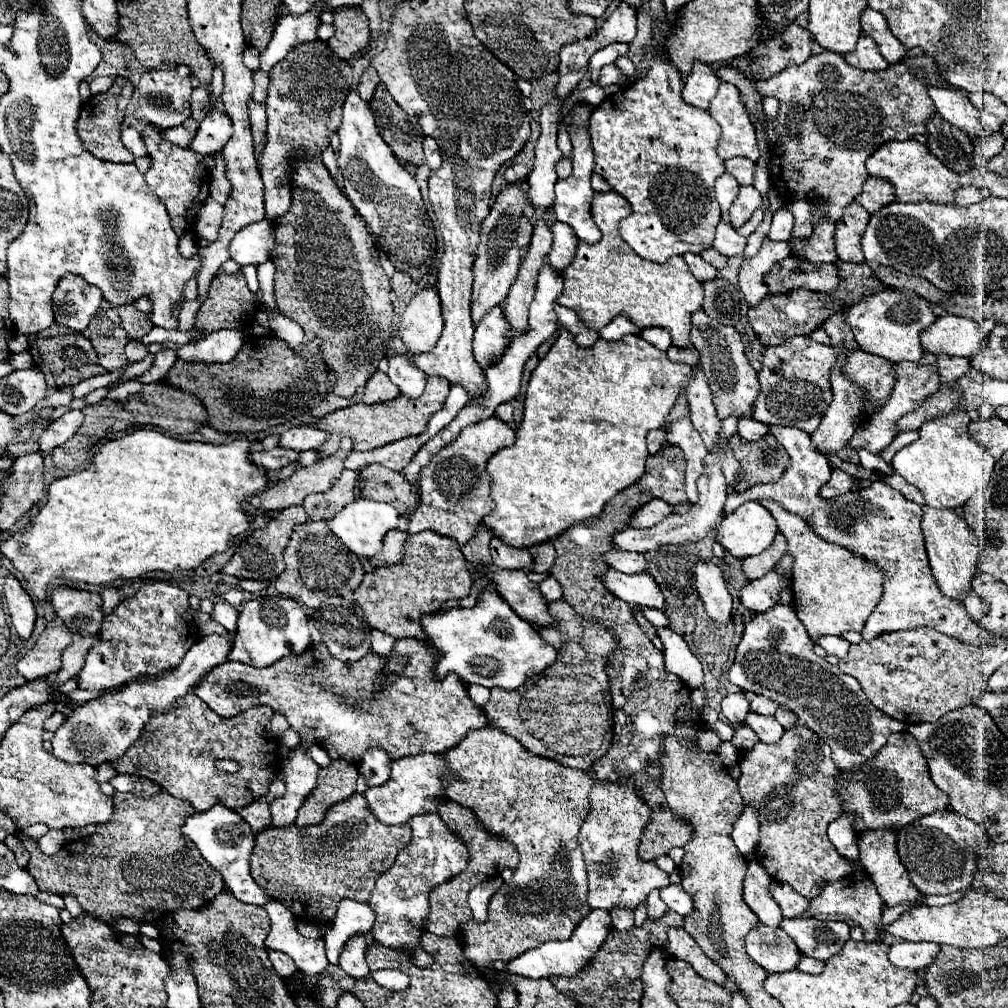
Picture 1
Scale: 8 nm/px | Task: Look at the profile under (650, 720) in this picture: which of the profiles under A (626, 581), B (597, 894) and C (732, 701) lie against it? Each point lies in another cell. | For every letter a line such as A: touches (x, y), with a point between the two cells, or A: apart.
A: touches (613, 593)
B: touches (644, 803)
C: apart

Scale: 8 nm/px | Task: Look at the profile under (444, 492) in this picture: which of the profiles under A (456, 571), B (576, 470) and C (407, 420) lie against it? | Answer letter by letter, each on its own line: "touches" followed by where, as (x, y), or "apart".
A: touches (442, 535)
B: touches (500, 449)
C: apart

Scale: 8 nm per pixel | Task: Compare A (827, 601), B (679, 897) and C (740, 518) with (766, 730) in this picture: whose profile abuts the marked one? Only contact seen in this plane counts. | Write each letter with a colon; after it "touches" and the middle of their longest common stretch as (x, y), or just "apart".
A: apart
B: apart
C: apart

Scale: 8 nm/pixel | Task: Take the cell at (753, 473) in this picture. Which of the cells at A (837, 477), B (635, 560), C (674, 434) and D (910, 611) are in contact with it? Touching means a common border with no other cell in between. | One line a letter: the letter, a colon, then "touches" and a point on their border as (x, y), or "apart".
A: apart
B: apart
C: apart
D: touches (779, 477)

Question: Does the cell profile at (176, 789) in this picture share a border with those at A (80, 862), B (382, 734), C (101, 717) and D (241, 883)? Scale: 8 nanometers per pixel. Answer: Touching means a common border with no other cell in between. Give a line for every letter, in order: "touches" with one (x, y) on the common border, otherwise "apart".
A: touches (180, 798)
B: touches (233, 715)
C: touches (148, 722)
D: touches (216, 804)

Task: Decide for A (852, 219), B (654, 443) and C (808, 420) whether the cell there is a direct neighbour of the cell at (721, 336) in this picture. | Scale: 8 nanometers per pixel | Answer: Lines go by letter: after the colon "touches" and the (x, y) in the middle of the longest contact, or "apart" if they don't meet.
A: apart
B: apart
C: touches (757, 395)

